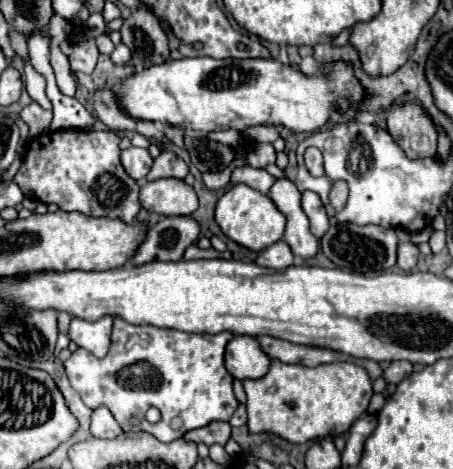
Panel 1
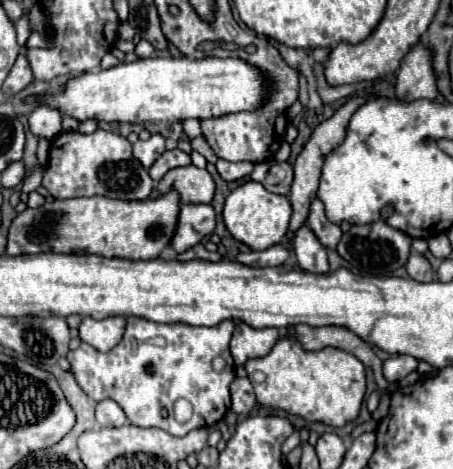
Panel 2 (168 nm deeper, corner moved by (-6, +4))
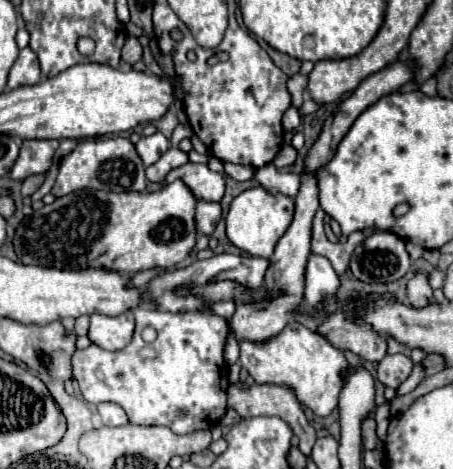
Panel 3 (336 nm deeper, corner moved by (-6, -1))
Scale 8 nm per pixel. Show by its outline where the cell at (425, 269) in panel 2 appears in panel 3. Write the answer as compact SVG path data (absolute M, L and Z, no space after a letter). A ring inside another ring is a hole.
M416 272L414 278L408 282L408 300L410 300L412 308L424 308L426 304L434 302L426 272Z

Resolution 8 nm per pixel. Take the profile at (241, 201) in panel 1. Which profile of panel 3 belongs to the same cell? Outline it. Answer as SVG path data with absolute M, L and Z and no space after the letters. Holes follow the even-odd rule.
M256 186L256 188L244 190L232 200L230 212L226 216L226 236L240 250L252 256L270 258L276 242L288 230L292 216L294 216L294 198L284 194L270 194L266 188Z

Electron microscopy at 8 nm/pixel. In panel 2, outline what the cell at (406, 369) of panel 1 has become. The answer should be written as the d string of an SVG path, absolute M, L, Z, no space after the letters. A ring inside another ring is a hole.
M394 355L388 361L384 361L382 371L384 371L384 377L394 383L398 379L404 379L408 373L416 371L416 367L418 367L418 361L412 355Z

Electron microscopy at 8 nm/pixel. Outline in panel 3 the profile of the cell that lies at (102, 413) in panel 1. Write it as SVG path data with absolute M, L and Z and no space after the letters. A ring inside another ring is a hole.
M104 402L98 406L98 414L104 422L104 426L124 426L128 422L128 416L122 406L114 402Z

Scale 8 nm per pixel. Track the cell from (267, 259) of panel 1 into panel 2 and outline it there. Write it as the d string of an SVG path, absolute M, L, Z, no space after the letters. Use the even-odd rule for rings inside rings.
M282 243L278 245L272 245L264 251L248 251L248 253L240 253L236 257L236 261L240 263L246 263L250 267L276 267L276 265L282 265L286 263L290 257L290 249L284 247Z

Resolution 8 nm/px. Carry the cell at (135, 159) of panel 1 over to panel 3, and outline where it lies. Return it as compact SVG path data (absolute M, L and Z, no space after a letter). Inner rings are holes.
M156 132L152 136L142 136L136 144L136 150L138 150L142 162L146 166L150 166L168 150L168 146L170 146L170 142L166 140L166 136L162 132Z

